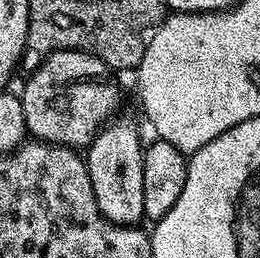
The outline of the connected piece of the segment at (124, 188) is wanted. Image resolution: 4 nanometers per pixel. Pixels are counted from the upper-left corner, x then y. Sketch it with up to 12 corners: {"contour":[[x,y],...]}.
{"contour":[[128,125],[86,149],[98,211],[139,226],[145,146]]}

